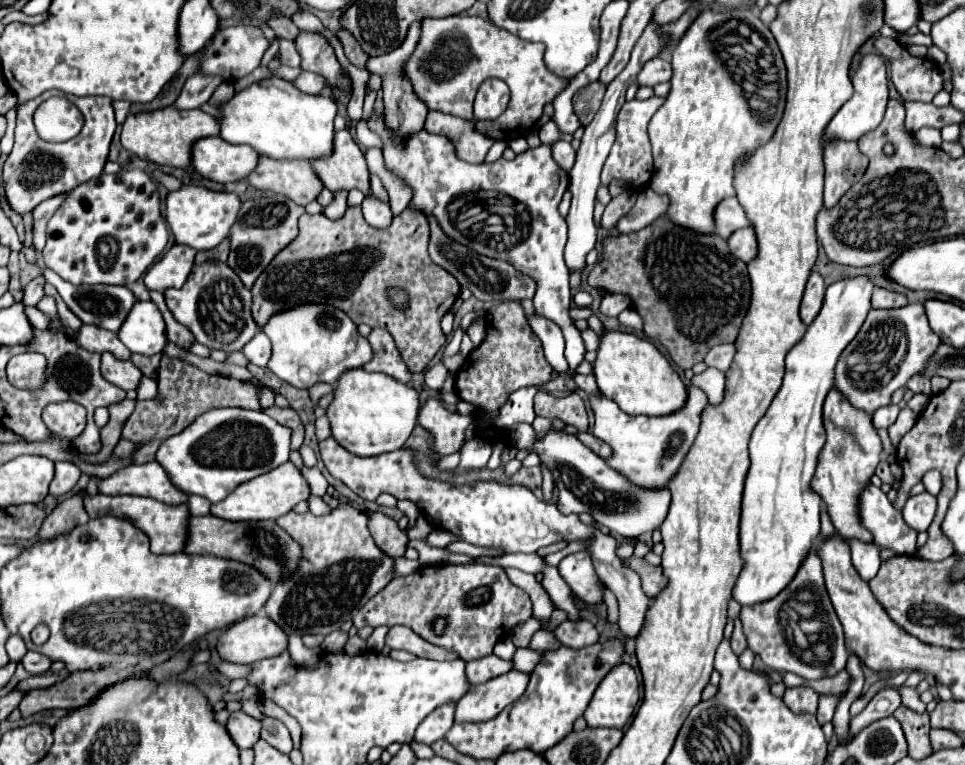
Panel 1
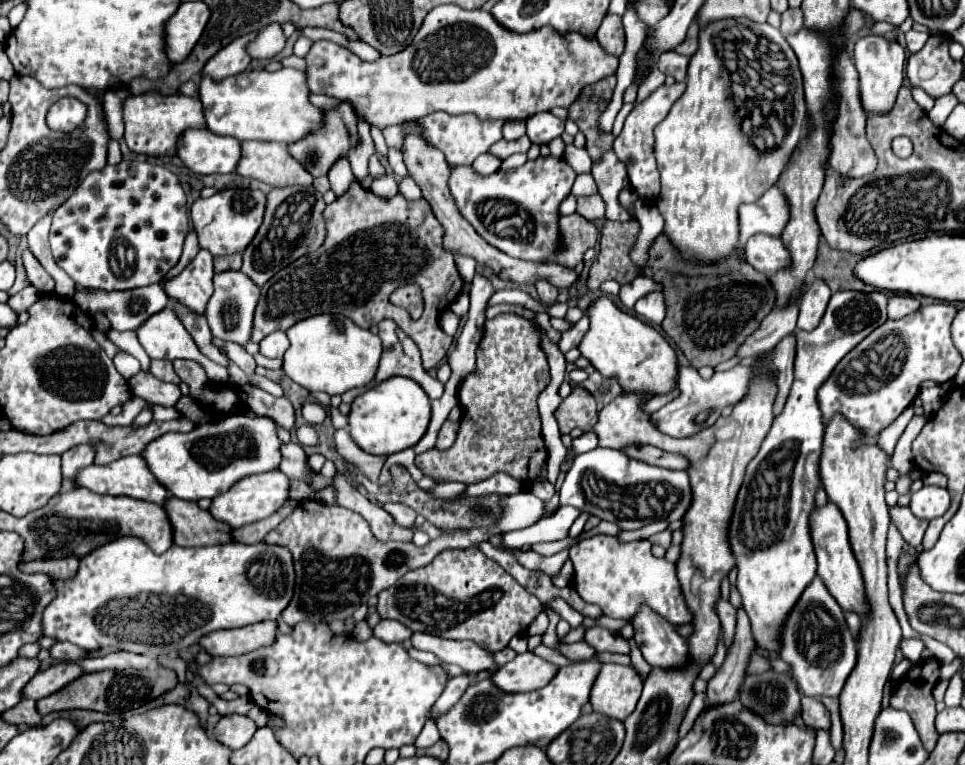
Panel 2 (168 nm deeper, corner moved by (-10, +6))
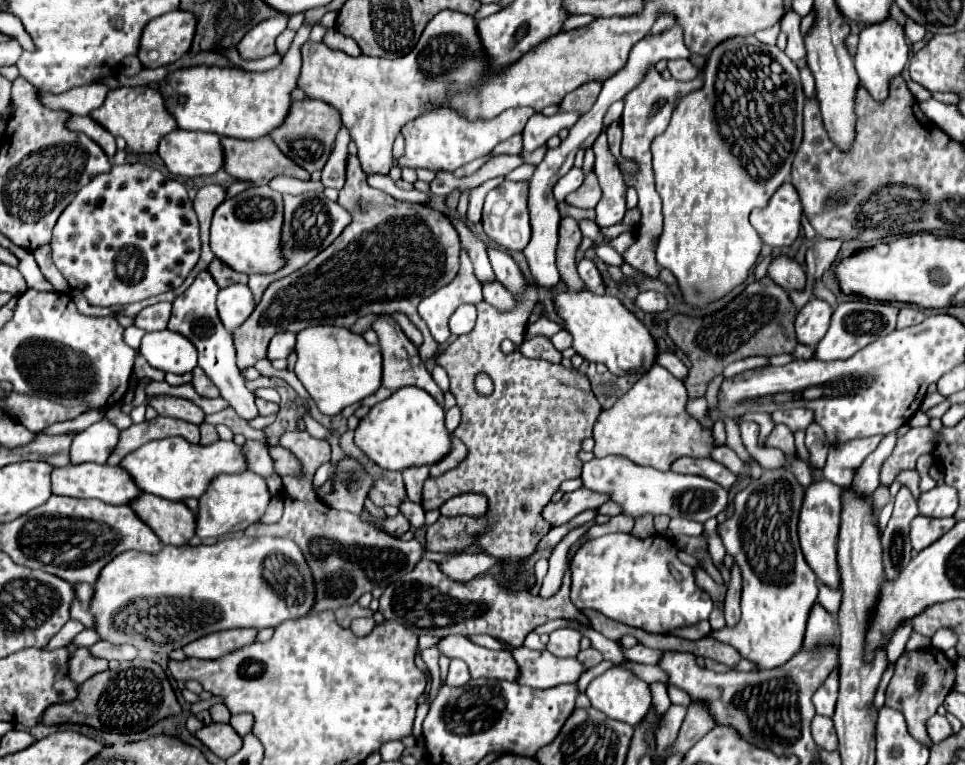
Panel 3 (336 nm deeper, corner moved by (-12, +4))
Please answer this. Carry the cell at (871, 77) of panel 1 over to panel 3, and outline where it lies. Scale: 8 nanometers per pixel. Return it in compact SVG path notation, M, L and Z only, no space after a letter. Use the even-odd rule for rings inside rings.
M893 18L871 24L859 34L859 46L855 52L855 70L859 74L863 88L873 96L873 100L883 102L889 96L891 80L903 72L907 60L909 60L909 44L903 34L903 28Z

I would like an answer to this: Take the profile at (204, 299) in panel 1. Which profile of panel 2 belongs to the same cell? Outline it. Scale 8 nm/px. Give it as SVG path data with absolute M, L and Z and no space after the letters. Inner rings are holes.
M221 272L215 274L213 278L215 292L207 304L207 322L215 338L223 342L237 342L237 344L247 344L251 336L251 326L253 326L253 312L259 300L259 286L251 282L249 276L243 272Z

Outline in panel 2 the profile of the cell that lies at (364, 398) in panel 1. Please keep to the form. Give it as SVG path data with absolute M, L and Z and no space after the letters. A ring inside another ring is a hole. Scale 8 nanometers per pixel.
M395 376L355 398L349 414L349 432L361 450L387 458L395 452L413 448L427 432L429 420L431 400L425 390L409 378Z

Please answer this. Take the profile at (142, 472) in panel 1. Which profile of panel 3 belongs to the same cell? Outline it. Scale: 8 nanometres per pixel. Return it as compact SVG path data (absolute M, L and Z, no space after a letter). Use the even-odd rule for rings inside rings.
M69 464L63 468L53 468L51 476L53 494L73 496L73 498L97 498L107 504L131 504L137 500L143 490L135 484L131 474L121 466L107 466L107 464Z

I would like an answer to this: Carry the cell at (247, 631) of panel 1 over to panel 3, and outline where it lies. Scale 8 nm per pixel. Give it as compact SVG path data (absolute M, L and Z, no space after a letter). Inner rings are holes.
M243 628L243 630L227 630L227 632L215 632L211 636L203 636L203 640L195 640L183 648L187 656L195 658L219 658L225 654L231 654L251 642L257 640L259 630L255 628Z

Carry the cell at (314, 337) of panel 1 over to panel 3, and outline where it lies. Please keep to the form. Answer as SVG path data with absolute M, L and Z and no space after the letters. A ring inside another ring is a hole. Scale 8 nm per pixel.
M339 326L305 328L303 332L297 334L295 352L297 352L295 374L323 414L329 414L329 416L339 414L345 406L351 406L351 404L363 400L365 396L373 394L381 386L381 350L379 350L379 346L367 344L361 334L355 334L349 328L339 328Z

